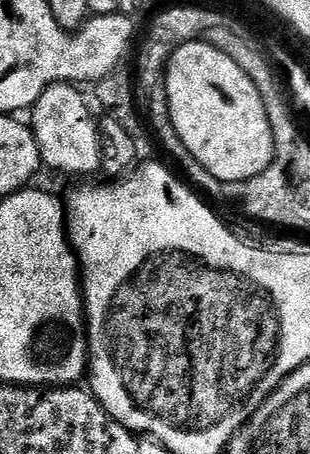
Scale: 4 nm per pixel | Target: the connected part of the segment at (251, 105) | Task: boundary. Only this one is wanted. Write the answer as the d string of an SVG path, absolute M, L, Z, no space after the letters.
M205 42L178 44L169 53L168 63L165 65L165 101L170 107L172 126L176 134L180 134L180 142L184 142L189 159L194 159L214 182L231 184L256 178L256 174L264 171L274 157L274 135L266 107L260 98L255 77L250 77L245 71L247 69L228 58L228 54Z

